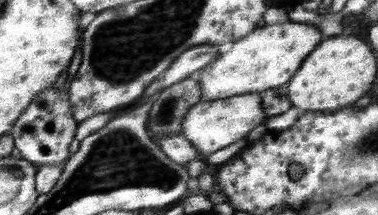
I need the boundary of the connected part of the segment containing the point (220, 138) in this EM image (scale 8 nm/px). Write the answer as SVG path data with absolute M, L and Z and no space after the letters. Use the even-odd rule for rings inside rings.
M249 92L231 96L225 100L200 100L185 114L181 122L181 133L197 149L200 159L205 160L211 153L245 138L245 135L257 125L265 123L265 114L261 103L261 92Z

